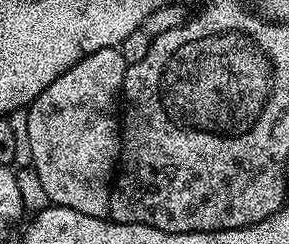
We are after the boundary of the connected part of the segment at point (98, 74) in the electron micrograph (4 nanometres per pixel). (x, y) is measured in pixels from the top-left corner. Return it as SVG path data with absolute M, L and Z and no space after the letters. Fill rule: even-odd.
M107 47L90 53L82 61L78 61L66 73L62 73L26 110L26 125L30 132L30 153L32 167L46 191L49 204L78 209L78 213L86 213L86 217L105 218L112 196L112 184L118 171L120 157L121 124L118 122L118 104L124 89L124 74L128 72L128 62L122 57L119 47Z

